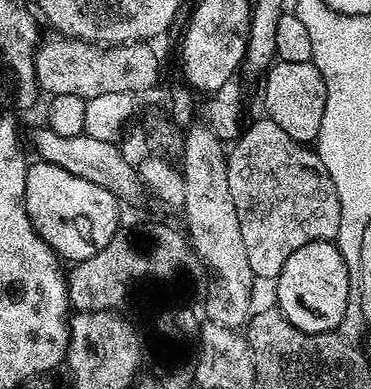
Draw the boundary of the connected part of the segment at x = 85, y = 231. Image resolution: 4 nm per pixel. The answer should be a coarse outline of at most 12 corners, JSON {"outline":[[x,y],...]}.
{"outline":[[57,164],[25,176],[27,214],[68,263],[121,226],[120,199]]}

